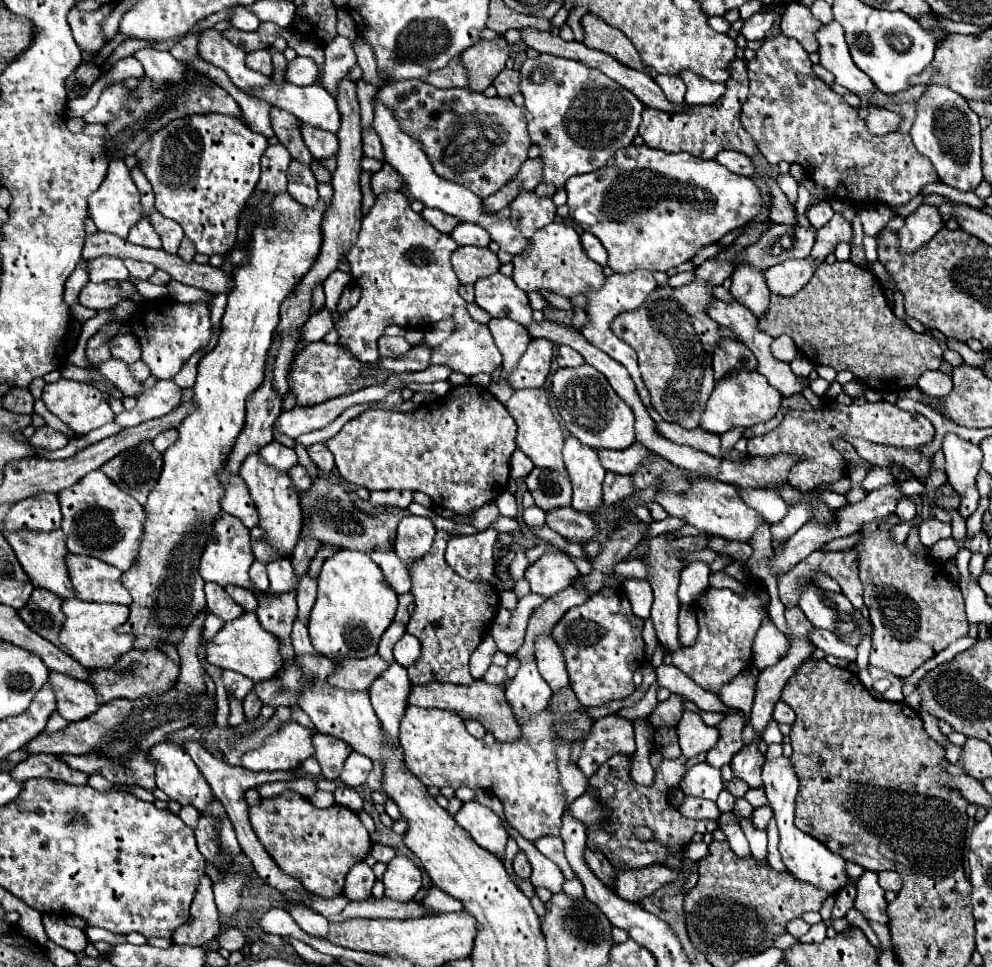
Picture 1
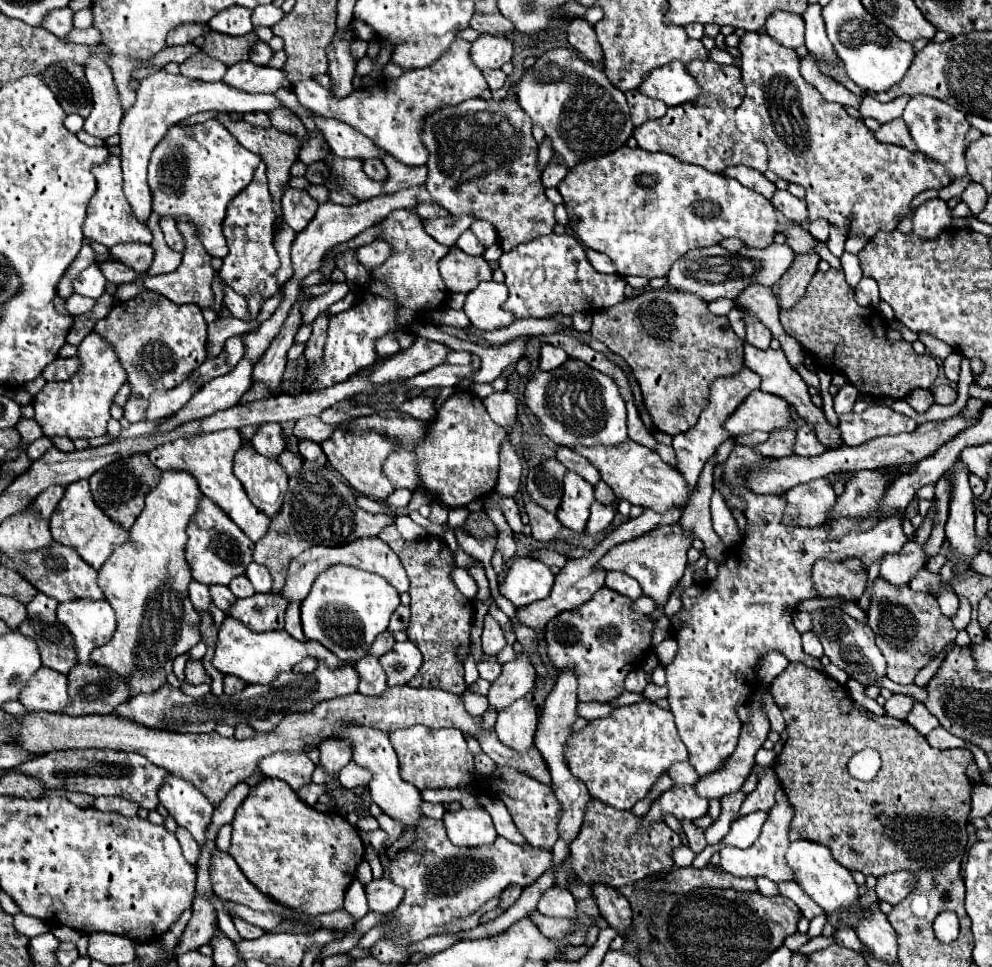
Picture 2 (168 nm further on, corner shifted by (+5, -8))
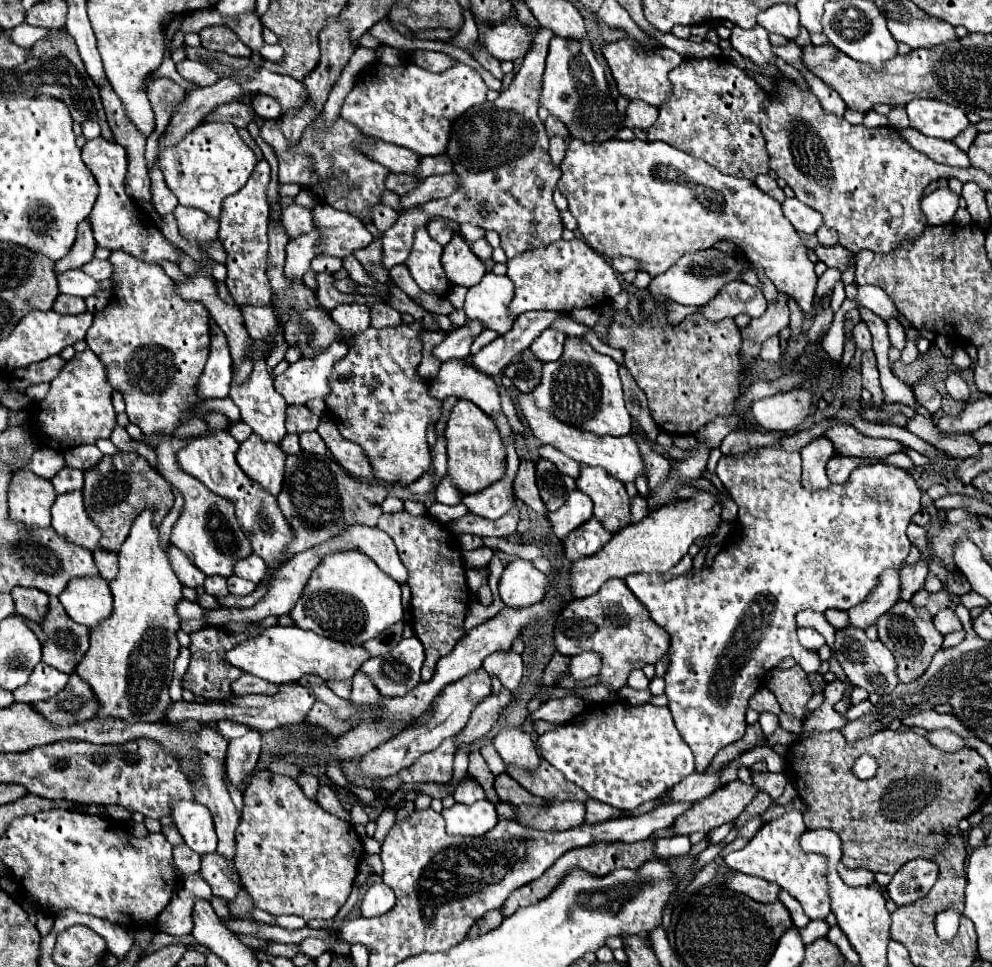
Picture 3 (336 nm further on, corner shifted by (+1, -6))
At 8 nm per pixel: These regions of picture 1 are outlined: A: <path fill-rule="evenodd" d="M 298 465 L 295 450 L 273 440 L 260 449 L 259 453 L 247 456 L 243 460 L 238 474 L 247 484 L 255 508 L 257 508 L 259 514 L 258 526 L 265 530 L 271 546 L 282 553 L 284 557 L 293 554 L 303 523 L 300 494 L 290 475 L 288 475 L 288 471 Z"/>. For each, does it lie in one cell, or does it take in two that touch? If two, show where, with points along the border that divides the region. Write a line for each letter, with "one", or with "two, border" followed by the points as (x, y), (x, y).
A: two, border (259, 452), (265, 462), (287, 472)

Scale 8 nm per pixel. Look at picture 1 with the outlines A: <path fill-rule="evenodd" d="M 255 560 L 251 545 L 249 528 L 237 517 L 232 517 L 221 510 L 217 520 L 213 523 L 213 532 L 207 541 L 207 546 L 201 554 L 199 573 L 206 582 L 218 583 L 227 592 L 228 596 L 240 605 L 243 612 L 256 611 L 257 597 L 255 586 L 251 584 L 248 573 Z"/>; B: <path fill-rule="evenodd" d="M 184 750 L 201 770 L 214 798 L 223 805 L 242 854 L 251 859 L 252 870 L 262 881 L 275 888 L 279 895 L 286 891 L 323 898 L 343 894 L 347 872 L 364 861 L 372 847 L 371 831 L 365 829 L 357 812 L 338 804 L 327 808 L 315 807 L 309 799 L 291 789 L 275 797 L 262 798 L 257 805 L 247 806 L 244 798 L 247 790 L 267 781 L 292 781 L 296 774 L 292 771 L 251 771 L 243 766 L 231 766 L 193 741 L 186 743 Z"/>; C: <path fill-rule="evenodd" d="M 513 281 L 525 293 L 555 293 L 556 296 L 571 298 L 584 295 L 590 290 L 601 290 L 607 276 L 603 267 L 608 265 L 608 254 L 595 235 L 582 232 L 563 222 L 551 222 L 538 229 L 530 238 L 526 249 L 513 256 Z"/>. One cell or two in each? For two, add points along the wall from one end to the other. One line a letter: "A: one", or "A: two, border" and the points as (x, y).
A: two, border (224, 588), (228, 584), (234, 584), (255, 592)
B: two, border (249, 806), (247, 819), (265, 852), (308, 893)
C: two, border (580, 235), (580, 243), (586, 254), (602, 267)

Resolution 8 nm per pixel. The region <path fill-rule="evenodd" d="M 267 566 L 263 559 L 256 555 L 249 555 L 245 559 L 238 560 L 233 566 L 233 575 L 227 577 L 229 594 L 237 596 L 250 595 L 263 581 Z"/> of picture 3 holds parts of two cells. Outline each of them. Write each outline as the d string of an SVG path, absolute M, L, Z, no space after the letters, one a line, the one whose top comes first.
M252 554L234 563L233 575L247 579L251 583L259 584L259 582L263 581L266 570L268 568L264 564L263 559Z
M232 575L227 577L227 587L229 594L237 596L250 595L258 587L257 583L251 583L247 579L242 579L237 577L237 575Z

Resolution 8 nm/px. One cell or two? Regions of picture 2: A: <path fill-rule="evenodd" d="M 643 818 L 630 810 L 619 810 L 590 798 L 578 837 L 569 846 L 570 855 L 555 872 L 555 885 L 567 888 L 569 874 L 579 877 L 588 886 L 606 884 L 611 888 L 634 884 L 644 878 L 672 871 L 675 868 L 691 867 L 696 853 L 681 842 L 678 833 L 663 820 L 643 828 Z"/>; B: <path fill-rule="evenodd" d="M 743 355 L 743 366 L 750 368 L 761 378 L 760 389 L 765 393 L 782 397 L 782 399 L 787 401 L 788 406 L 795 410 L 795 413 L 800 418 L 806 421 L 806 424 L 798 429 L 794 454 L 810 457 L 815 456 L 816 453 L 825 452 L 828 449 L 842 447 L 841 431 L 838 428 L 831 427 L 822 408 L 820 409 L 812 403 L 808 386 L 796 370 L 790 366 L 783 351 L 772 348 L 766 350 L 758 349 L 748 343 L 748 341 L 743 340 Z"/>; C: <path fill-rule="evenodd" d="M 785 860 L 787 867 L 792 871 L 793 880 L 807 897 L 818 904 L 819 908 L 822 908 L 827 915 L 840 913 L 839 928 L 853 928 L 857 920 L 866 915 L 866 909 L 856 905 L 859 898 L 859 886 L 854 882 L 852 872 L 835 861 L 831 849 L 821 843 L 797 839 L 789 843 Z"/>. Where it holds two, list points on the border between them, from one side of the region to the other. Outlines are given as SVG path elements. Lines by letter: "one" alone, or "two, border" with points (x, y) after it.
A: two, border (681, 842), (671, 852), (671, 859), (676, 867)
B: two, border (806, 423), (808, 422), (814, 428), (815, 435), (827, 449)
C: one

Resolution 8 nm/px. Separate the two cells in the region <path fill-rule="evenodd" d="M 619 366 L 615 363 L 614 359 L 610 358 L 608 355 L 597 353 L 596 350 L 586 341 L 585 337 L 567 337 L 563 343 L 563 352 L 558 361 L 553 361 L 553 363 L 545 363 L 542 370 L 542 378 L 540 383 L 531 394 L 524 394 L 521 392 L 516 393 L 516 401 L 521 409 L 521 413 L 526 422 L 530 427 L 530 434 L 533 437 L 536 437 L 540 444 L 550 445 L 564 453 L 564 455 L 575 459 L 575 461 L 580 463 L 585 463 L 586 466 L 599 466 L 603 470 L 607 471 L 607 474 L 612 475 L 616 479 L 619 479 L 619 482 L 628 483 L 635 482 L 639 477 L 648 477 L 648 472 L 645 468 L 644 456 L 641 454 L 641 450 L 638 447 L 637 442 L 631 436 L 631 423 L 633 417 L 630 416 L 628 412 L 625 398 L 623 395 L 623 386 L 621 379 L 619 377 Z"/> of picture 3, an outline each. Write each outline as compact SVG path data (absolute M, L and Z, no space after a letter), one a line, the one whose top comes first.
M567 337L563 343L563 352L558 361L545 363L542 370L540 383L531 395L536 405L541 410L547 410L554 414L560 422L564 422L578 430L590 431L590 434L612 435L621 437L631 434L631 423L633 417L628 412L623 386L619 377L619 366L614 359L608 355L597 353L586 341L585 337Z
M518 391L516 393L516 401L518 401L523 418L526 419L530 427L530 434L536 437L540 444L555 447L564 455L575 459L578 464L585 463L586 466L602 467L603 470L607 471L607 474L612 475L612 477L619 479L619 482L625 484L635 482L639 477L648 477L644 456L641 454L641 450L631 434L621 437L590 434L590 431L571 427L564 422L560 422L551 412L539 409L531 394L524 394Z

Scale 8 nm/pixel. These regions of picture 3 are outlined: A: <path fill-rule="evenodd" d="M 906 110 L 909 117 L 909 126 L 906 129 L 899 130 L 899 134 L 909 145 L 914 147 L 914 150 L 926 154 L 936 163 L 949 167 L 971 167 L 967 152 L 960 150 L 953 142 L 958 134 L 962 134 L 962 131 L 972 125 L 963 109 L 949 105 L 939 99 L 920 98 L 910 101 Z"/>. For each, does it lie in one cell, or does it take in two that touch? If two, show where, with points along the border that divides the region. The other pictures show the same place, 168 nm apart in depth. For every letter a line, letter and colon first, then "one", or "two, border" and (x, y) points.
A: two, border (908, 126), (927, 136), (952, 141)

